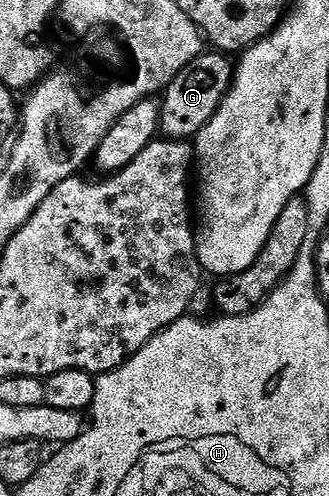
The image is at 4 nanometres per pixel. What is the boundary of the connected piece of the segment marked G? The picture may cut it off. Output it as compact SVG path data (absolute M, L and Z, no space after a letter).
M205 50L201 52L198 58L194 58L194 62L190 62L190 66L186 66L174 78L174 82L170 82L170 86L164 89L162 99L160 100L160 130L159 135L169 140L187 140L191 141L195 136L207 126L210 118L214 118L214 114L222 106L222 102L226 98L226 94L232 88L232 77L234 75L234 64L225 53L219 50Z

